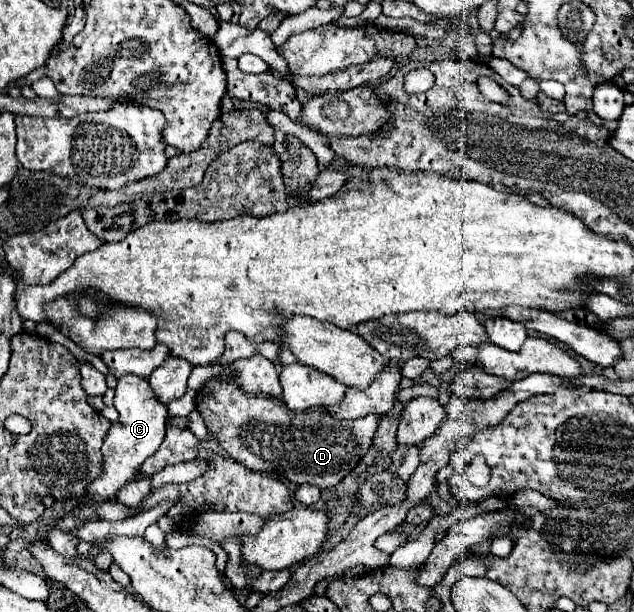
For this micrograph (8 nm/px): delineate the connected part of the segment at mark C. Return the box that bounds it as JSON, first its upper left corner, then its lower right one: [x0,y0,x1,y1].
[52,375,168,533]

